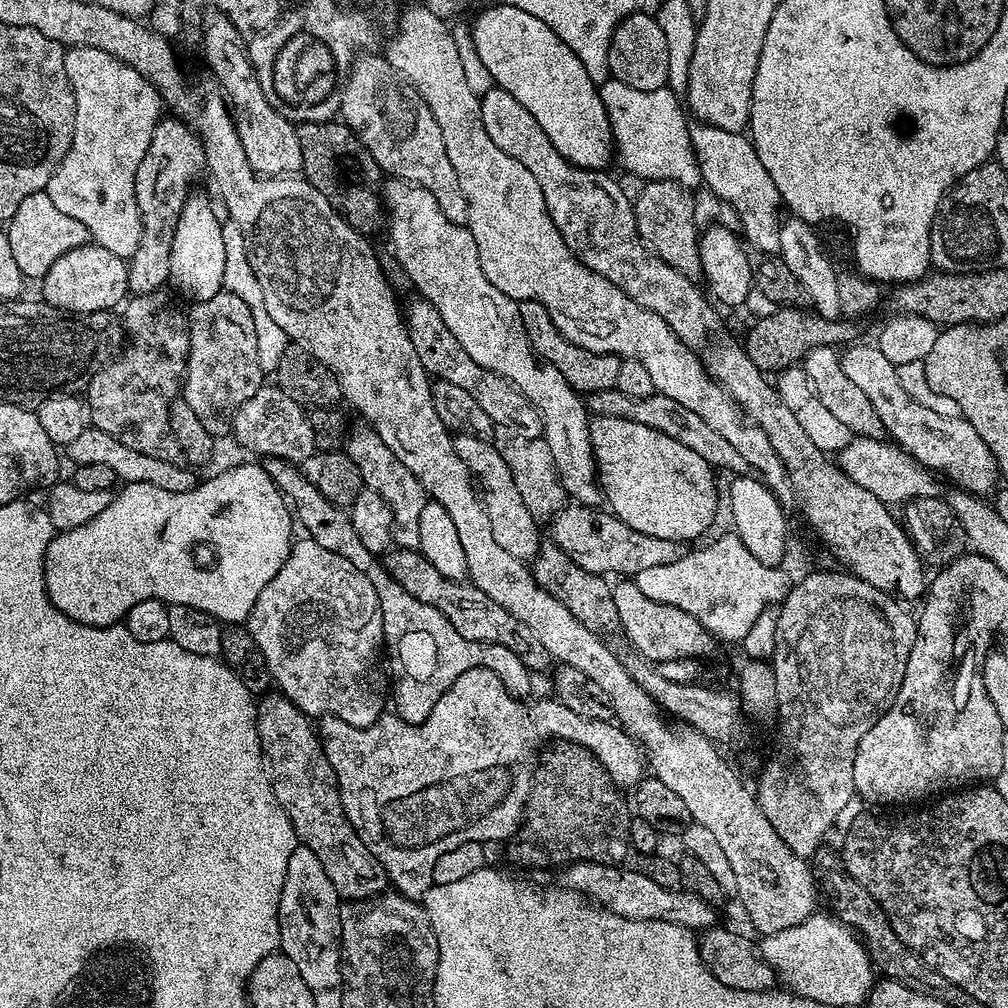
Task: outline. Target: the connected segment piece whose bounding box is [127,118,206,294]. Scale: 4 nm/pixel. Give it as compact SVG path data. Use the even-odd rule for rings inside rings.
M164 118L157 124L146 158L142 158L134 178L134 194L142 218L142 238L138 242L138 250L134 250L127 261L128 290L132 294L158 292L169 283L174 230L178 226L182 206L193 191L192 183L199 178L200 172L202 176L206 168L203 140L183 119L175 119Z

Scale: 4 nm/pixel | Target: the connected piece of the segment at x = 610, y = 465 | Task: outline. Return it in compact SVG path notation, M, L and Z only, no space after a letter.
M592 416L588 421L588 429L592 452L596 456L598 483L613 516L642 534L654 534L654 538L670 538L681 542L698 539L711 526L716 516L716 480L712 477L714 469L698 458L694 450L630 418Z

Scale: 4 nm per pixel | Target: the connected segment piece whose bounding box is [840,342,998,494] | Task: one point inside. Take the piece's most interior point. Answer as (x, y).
(949, 444)

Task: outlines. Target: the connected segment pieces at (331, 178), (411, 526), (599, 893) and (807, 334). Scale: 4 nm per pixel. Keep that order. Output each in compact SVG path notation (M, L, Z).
M335 119L323 120L317 124L301 124L298 131L304 155L303 179L309 180L357 232L369 234L368 232L376 232L379 228L381 231L386 220L382 200L378 195L382 173L380 167L372 161L372 155L366 146L362 146L360 139L347 124Z
M371 426L364 427L356 428L353 432L351 429L347 433L347 454L354 462L354 466L358 466L364 486L386 498L386 506L390 506L394 514L393 545L397 548L419 549L418 522L422 522L422 510L430 502L428 491L422 486L422 482L418 482L418 478L414 478L414 474L410 474L410 470L406 470L406 466L402 466L402 462L398 462L398 458L394 458L394 450L390 450L390 446L382 442L375 429Z
M582 862L569 865L563 872L562 882L567 889L590 897L613 915L632 917L637 922L674 922L698 932L717 923L713 910L715 907L701 896L694 895L685 888L670 889L661 886L648 875L627 866Z
M804 306L777 307L776 311L771 312L769 316L759 317L755 323L749 330L748 337L743 337L742 343L750 362L754 362L754 366L758 366L765 374L779 374L786 368L799 365L804 355L818 346L847 345L855 341L860 332L859 326L856 325L859 323L855 319L831 320Z

